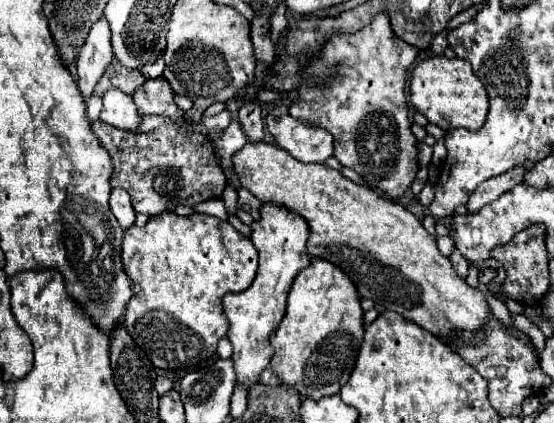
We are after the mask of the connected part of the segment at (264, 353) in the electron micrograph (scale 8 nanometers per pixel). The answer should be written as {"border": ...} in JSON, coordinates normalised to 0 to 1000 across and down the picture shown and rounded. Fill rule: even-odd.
{"border":[[[477,478],[469,487],[469,520],[458,520],[451,539],[451,567],[469,600],[466,648],[451,681],[430,695],[408,695],[401,709],[408,752],[415,757],[412,804],[422,818],[419,851],[430,884],[430,908],[444,913],[458,913],[466,903],[469,879],[484,870],[491,846],[487,790],[502,775],[513,752],[516,704],[534,648],[560,624],[560,605],[552,596],[560,534],[534,501],[523,501],[520,492],[509,492],[502,482]]]}

